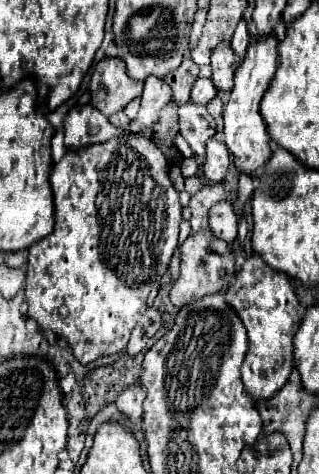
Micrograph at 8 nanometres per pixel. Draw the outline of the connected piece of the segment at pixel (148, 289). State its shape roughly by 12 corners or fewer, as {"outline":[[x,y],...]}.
{"outline":[[142,134],[68,148],[26,304],[80,364],[126,348],[178,246]]}

